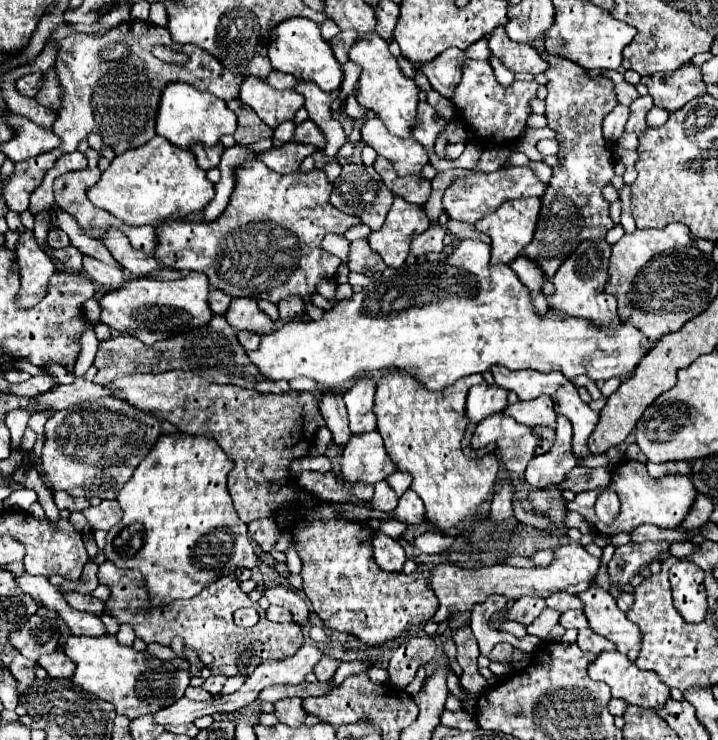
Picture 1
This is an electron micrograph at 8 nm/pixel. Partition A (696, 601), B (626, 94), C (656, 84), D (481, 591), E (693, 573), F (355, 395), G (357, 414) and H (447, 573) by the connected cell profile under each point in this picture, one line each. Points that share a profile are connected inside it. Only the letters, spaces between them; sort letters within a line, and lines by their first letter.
A E
B
C
D H
F G

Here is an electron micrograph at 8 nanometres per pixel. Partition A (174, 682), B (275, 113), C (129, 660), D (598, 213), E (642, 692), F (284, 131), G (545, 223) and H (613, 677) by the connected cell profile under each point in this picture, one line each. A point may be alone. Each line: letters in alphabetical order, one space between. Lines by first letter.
A C
B
D G
E H
F

